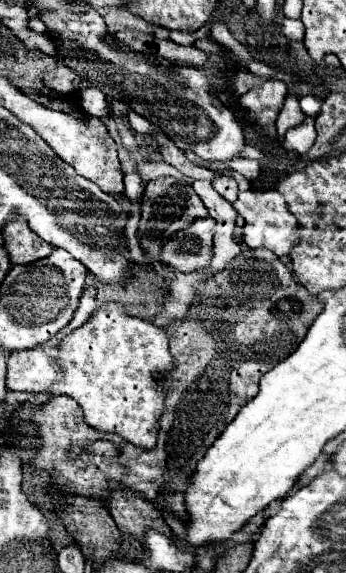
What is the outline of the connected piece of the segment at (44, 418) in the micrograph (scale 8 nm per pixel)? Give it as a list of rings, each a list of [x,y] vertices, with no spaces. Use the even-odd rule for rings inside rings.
[[[264,248],[242,250],[238,256],[234,256],[232,262],[226,264],[222,272],[202,282],[196,288],[196,296],[200,298],[194,298],[190,302],[190,310],[186,318],[176,320],[164,328],[170,342],[170,352],[174,358],[174,370],[166,374],[166,386],[164,386],[166,408],[160,418],[160,434],[154,448],[142,450],[142,448],[136,448],[134,444],[124,442],[124,438],[118,434],[106,434],[106,432],[94,430],[84,422],[80,404],[68,396],[52,398],[38,414],[34,414],[34,424],[38,426],[38,432],[44,440],[42,448],[34,458],[34,464],[38,472],[48,472],[52,478],[56,478],[60,490],[66,490],[72,494],[84,494],[84,496],[100,496],[100,500],[104,498],[102,502],[106,502],[106,496],[110,496],[108,482],[110,480],[122,482],[130,486],[134,492],[138,492],[140,496],[144,496],[146,500],[150,500],[152,504],[170,508],[182,522],[186,522],[184,492],[190,482],[190,474],[194,474],[196,462],[204,456],[204,452],[212,446],[212,442],[224,432],[224,428],[234,420],[240,408],[256,396],[260,376],[272,370],[276,362],[284,360],[298,348],[310,324],[324,308],[324,304],[316,296],[312,296],[306,288],[302,288],[302,284],[296,282],[296,278],[280,262],[280,258],[274,252]],[[96,440],[112,440],[114,444],[120,446],[122,450],[120,456],[116,458],[104,458],[104,456],[92,458],[88,454],[68,456],[72,446],[90,446]]]

